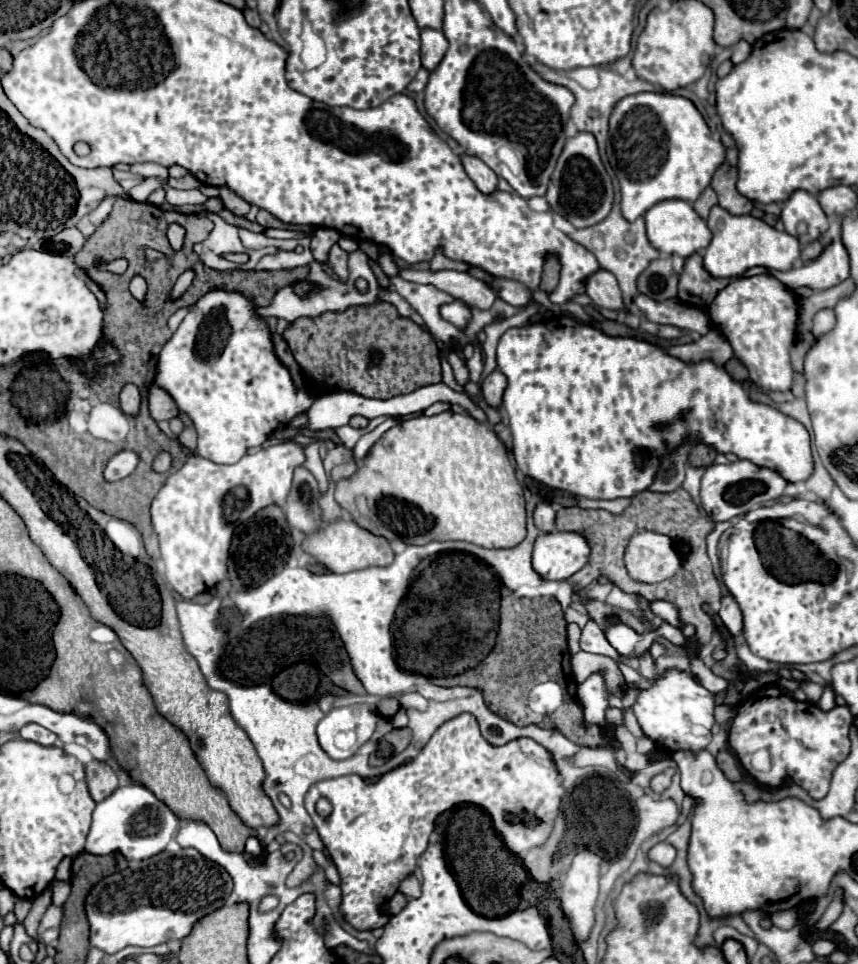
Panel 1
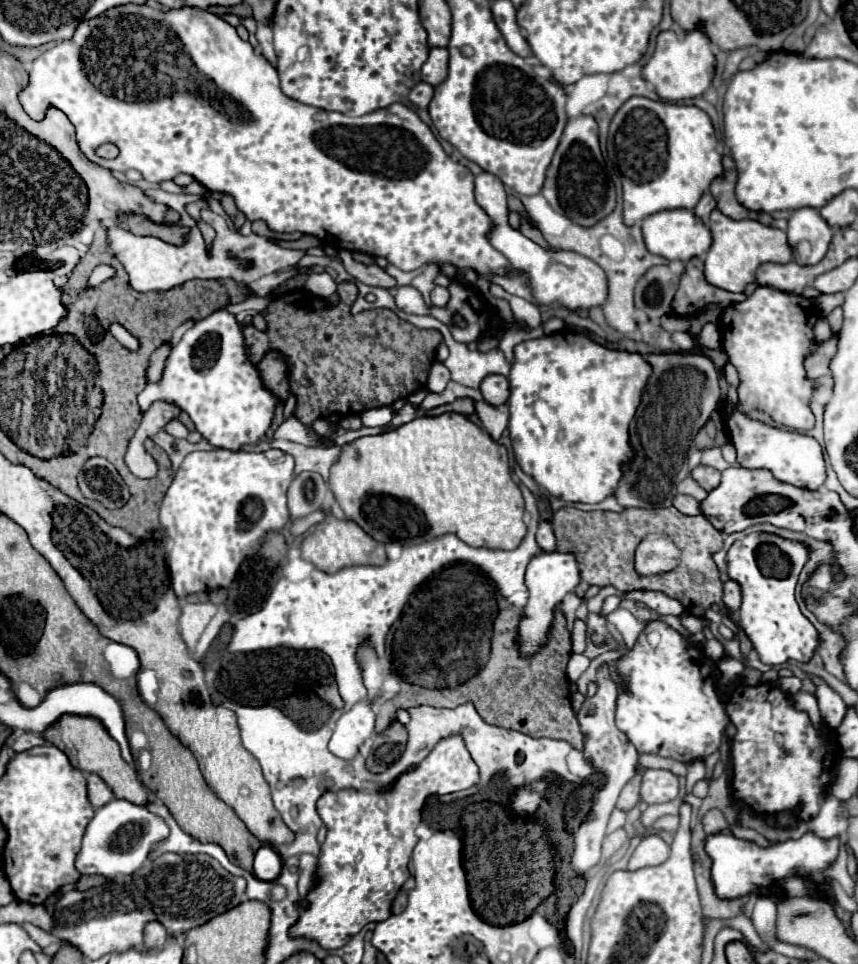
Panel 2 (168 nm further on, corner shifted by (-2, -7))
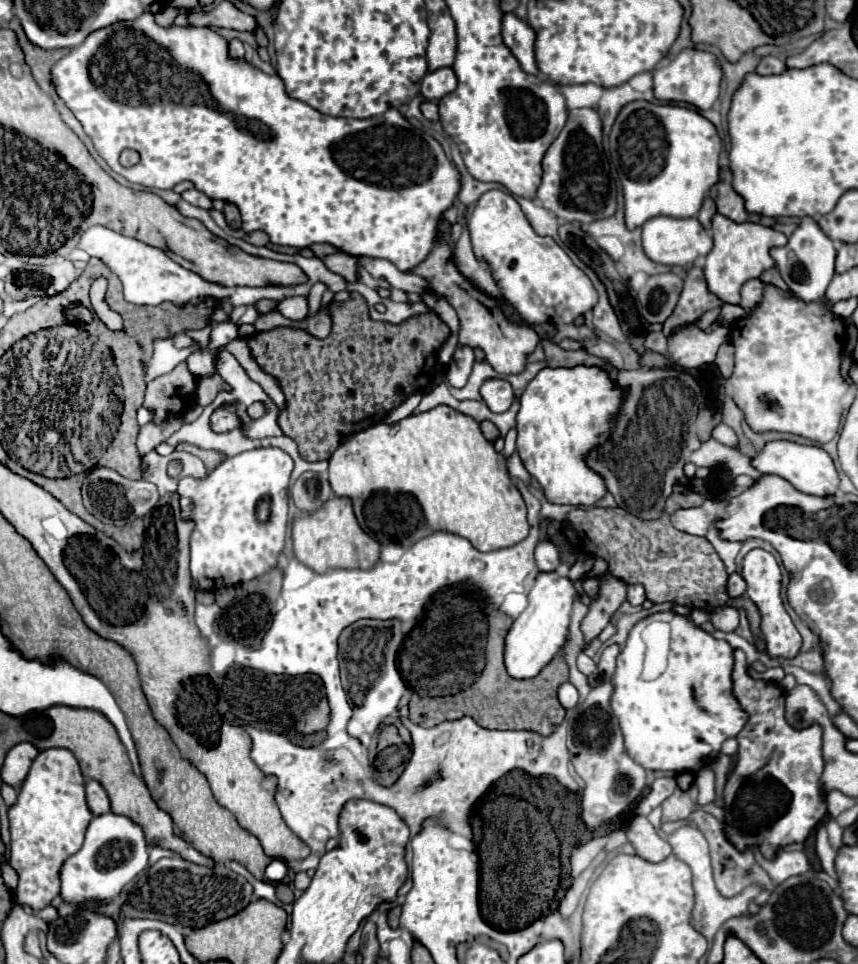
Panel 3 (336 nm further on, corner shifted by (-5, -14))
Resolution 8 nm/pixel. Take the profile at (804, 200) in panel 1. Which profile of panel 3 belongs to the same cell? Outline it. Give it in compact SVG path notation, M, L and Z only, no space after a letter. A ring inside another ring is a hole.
M802 218L802 222L798 224L798 228L794 230L794 234L788 238L788 244L782 248L774 248L772 250L772 258L776 260L776 266L784 278L784 282L788 284L788 288L802 298L804 302L820 302L824 298L824 292L834 276L834 258L836 258L836 250L834 250L834 242L822 232L822 228L812 220L812 218ZM794 252L800 260L802 266L802 276L792 276L792 272L788 270L786 264L786 254Z

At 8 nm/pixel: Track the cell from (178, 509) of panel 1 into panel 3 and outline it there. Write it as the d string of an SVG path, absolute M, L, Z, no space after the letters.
M258 448L224 458L208 476L184 476L178 482L180 510L184 520L194 522L190 534L190 576L196 590L214 592L224 586L236 586L254 580L278 564L278 556L286 542L288 528L288 484L294 462L280 448Z

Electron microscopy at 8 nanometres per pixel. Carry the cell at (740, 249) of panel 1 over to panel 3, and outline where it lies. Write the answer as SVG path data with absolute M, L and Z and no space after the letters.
M716 214L712 220L712 236L714 236L714 248L706 256L704 276L710 292L714 292L722 302L730 304L740 304L740 288L746 280L760 278L764 270L774 268L770 248L784 246L788 242L788 238L782 232L776 232L774 228L766 228L762 224L752 222L738 224L722 214Z

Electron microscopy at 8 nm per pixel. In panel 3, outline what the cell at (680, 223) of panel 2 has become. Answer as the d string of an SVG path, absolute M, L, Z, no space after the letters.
M656 216L642 226L642 246L646 256L658 264L666 266L686 266L692 264L696 258L706 256L712 248L712 236L698 224L696 218L670 218L670 216Z

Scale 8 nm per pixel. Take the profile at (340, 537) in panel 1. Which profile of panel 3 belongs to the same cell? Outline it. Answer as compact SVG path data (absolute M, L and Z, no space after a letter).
M334 498L324 504L314 516L300 516L292 524L294 556L312 568L314 572L326 572L330 568L362 568L370 570L380 558L380 544L370 538L354 518L352 504L346 498Z

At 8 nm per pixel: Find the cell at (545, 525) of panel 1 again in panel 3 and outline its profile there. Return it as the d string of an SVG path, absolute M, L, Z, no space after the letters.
M540 540L536 546L536 564L542 572L556 570L560 564L560 554L558 548L550 540Z

